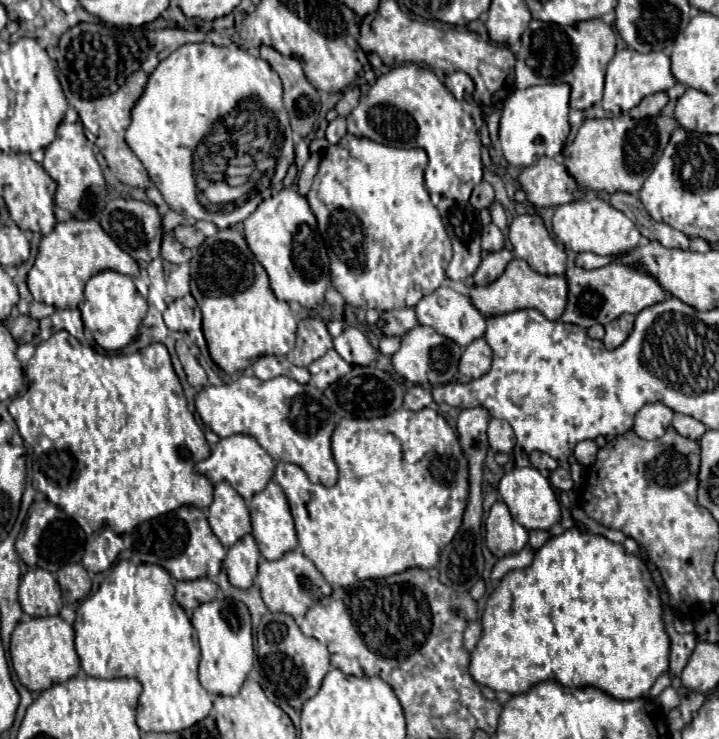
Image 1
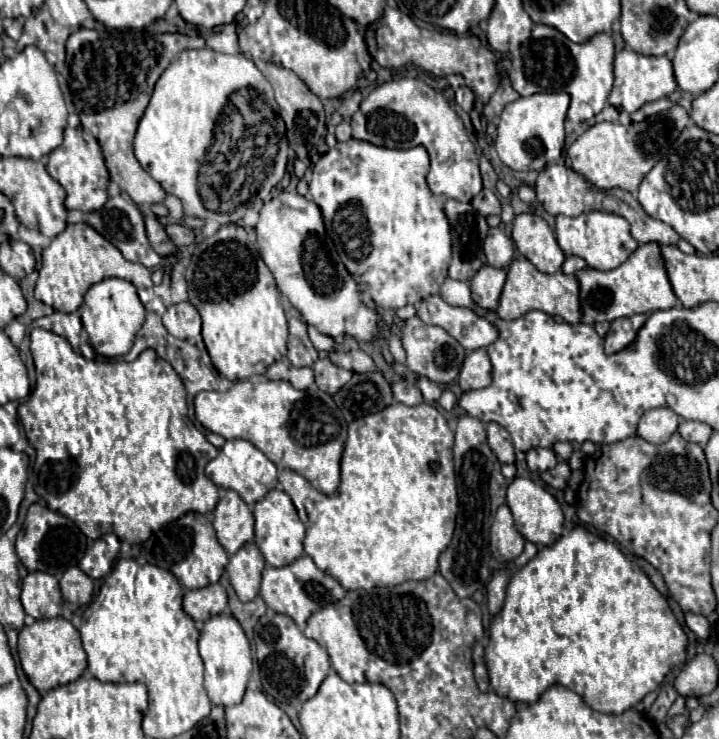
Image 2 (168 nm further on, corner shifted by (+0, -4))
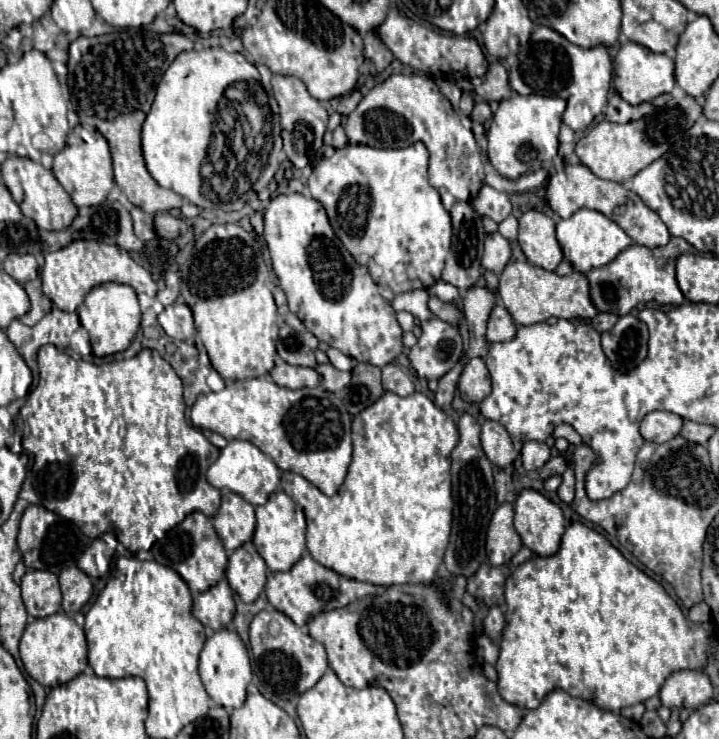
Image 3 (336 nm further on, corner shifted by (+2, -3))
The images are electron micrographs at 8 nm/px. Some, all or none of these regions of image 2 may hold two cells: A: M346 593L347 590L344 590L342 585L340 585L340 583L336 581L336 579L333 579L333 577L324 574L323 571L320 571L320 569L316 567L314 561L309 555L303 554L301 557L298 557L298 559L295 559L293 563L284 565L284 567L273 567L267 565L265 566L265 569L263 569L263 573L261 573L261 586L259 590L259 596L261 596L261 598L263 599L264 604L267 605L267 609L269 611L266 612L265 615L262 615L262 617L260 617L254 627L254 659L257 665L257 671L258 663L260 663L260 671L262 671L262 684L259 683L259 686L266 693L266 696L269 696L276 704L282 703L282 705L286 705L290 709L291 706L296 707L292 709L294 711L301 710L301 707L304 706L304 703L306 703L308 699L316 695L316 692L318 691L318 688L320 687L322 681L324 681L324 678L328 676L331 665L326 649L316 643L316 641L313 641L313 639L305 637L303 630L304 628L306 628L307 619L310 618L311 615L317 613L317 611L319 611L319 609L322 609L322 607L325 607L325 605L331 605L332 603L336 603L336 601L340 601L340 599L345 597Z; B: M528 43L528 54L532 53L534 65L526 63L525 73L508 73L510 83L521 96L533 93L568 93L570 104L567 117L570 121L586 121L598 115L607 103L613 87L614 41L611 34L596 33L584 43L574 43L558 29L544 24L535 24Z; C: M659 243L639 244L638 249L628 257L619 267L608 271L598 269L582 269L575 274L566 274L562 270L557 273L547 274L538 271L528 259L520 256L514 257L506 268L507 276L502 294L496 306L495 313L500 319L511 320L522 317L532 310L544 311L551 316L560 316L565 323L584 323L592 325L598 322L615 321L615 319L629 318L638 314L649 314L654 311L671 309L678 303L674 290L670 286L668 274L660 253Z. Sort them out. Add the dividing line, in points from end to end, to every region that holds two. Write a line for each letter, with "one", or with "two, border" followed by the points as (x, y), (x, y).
A: two, border (269, 611), (287, 614), (302, 630)
B: one
C: two, border (575, 274), (581, 312), (579, 321)

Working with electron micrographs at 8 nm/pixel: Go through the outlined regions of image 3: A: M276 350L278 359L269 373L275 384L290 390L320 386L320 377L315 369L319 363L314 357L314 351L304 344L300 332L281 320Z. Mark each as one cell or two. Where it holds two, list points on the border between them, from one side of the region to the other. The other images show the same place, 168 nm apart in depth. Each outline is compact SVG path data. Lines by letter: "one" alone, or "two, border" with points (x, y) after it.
A: two, border (278, 358), (288, 363), (314, 368)

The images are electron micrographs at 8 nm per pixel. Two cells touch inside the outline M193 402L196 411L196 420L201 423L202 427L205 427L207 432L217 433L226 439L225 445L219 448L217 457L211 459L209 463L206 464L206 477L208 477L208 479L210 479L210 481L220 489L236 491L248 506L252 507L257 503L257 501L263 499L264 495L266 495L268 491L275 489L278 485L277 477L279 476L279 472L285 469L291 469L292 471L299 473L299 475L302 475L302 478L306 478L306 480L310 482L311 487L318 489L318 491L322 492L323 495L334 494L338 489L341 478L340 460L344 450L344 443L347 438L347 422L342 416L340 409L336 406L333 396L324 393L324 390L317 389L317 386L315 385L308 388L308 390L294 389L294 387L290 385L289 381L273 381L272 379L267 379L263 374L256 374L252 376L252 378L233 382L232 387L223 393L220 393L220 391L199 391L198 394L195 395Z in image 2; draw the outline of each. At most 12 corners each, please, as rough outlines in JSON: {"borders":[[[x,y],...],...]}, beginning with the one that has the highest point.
{"borders":[[[263,374],[199,391],[196,420],[334,494],[333,396]],[[245,439],[226,440],[205,467],[220,489],[250,507],[275,489],[279,472]]]}

